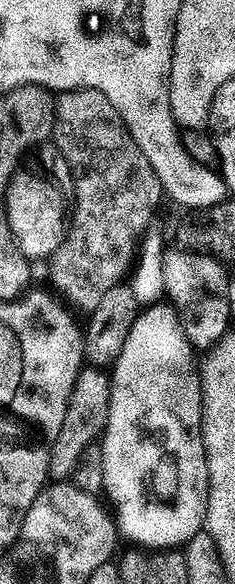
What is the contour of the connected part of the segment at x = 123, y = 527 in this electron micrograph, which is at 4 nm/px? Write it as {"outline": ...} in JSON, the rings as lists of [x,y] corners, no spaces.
{"outline":[[[170,306],[164,308],[151,308],[140,311],[135,317],[133,326],[125,338],[125,346],[121,346],[121,354],[114,362],[109,372],[111,381],[111,397],[107,403],[107,424],[103,428],[101,447],[103,450],[103,491],[106,503],[113,509],[113,519],[117,525],[120,537],[132,540],[140,544],[143,550],[175,550],[187,544],[189,538],[204,531],[207,519],[207,459],[205,458],[205,446],[203,445],[203,395],[199,390],[199,375],[197,373],[197,360],[193,355],[193,349],[187,335],[183,332],[183,326],[179,322],[179,316]]]}

